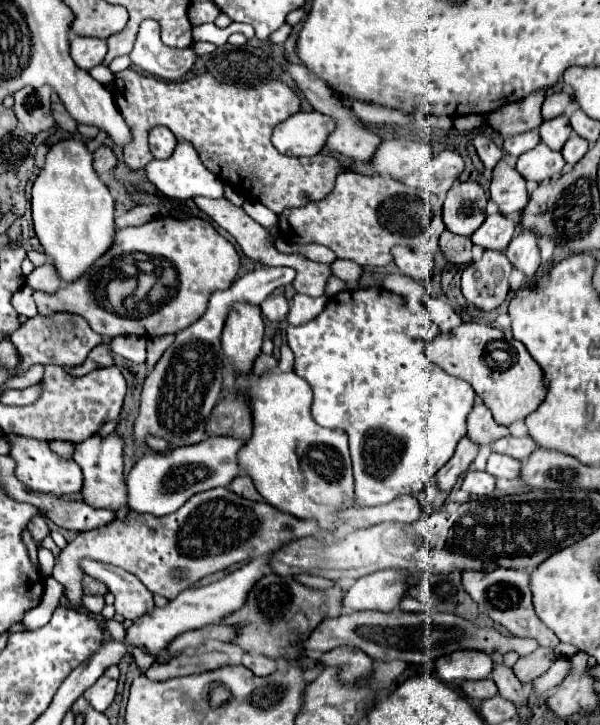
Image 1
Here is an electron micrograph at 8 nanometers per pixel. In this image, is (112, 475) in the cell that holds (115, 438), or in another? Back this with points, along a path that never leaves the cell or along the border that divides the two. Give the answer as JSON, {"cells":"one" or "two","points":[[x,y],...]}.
{"cells":"one","points":[[107,476]]}

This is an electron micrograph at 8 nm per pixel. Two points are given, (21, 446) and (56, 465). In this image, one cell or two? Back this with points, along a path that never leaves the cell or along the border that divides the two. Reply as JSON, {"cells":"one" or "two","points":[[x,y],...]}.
{"cells":"one","points":[[33,449]]}

